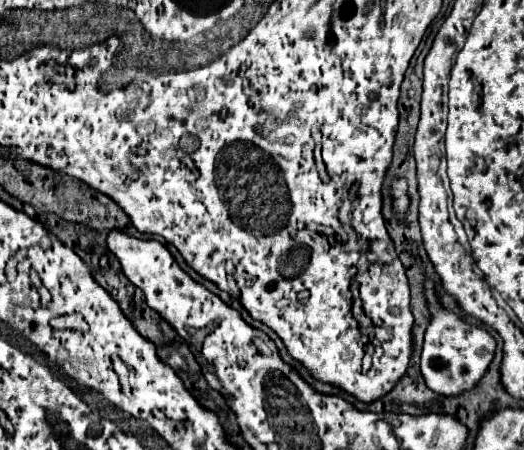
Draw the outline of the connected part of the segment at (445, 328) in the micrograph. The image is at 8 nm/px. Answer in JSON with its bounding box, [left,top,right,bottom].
[421,278,495,396]

